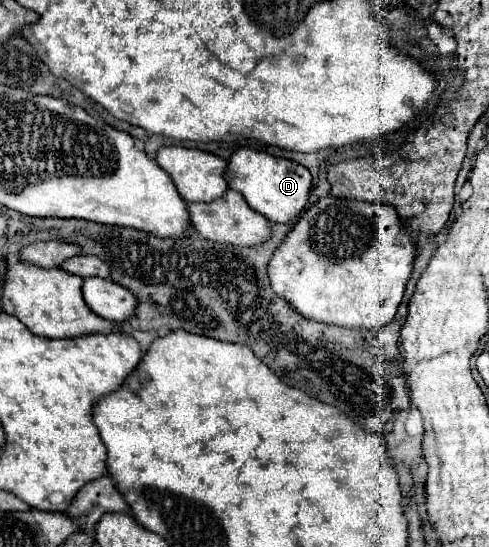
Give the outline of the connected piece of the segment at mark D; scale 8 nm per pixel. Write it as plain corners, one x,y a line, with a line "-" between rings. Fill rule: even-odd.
238,149
226,167
226,181
230,189
244,195
246,203
260,215
264,215
270,223
290,223
300,211
308,205
312,175
300,163
274,157
266,151
256,149

